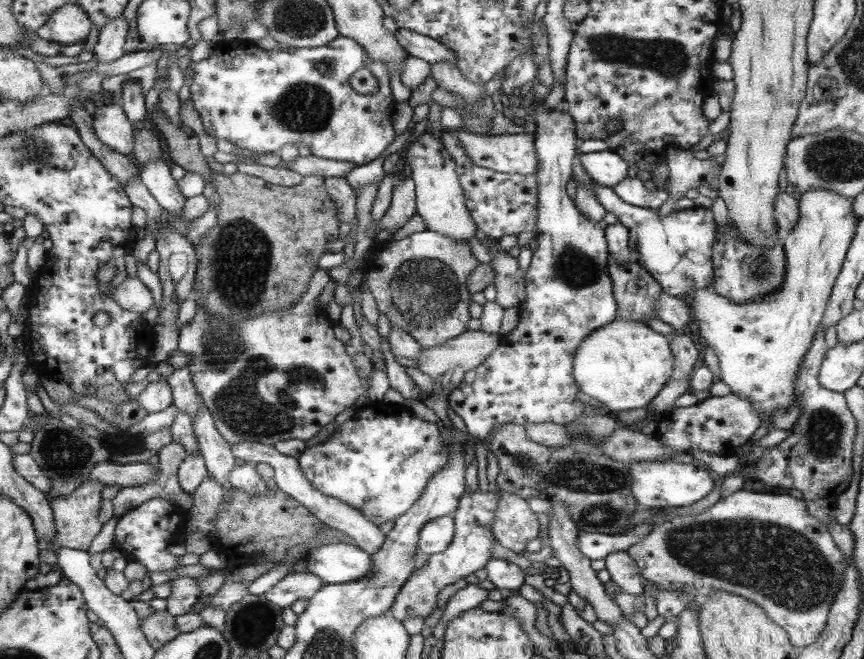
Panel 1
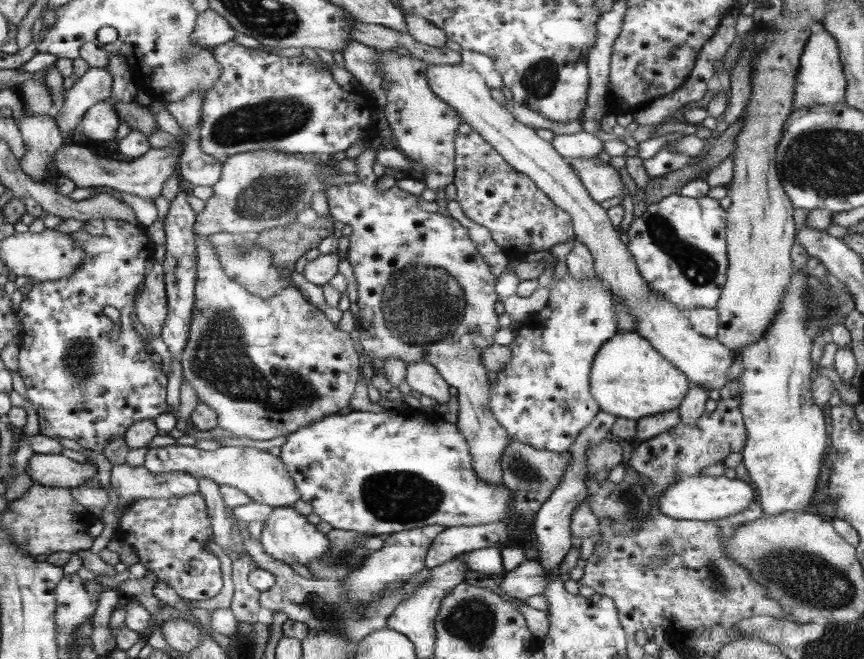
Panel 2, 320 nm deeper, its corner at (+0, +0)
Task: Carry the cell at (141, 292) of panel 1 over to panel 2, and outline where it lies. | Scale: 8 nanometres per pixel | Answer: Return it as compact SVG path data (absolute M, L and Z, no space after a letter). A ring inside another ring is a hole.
M155 261L137 300L138 320L152 337L161 336L169 316L164 264Z

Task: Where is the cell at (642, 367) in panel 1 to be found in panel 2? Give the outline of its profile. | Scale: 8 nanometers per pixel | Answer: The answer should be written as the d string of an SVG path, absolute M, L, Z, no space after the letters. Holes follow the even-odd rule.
M618 332L608 340L595 356L592 366L591 388L593 396L600 404L601 412L608 412L612 416L640 420L640 418L662 415L669 411L677 411L682 400L685 399L692 382L682 371L670 364L645 338L635 332Z

